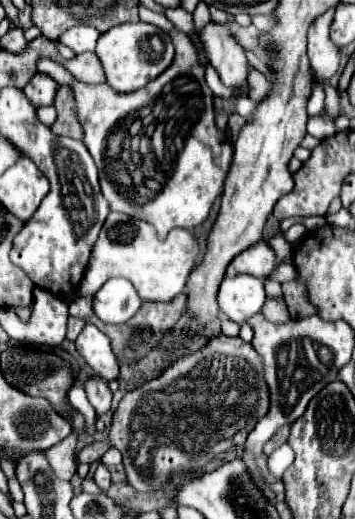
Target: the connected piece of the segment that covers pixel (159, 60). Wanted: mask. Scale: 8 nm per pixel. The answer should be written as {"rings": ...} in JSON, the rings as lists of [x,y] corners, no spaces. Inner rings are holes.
{"rings":[[[139,21],[139,23],[123,23],[103,33],[97,39],[95,53],[105,69],[107,83],[117,93],[129,93],[129,91],[141,89],[151,79],[161,75],[171,65],[175,51],[173,51],[173,43],[167,31],[161,31],[155,25]]]}

